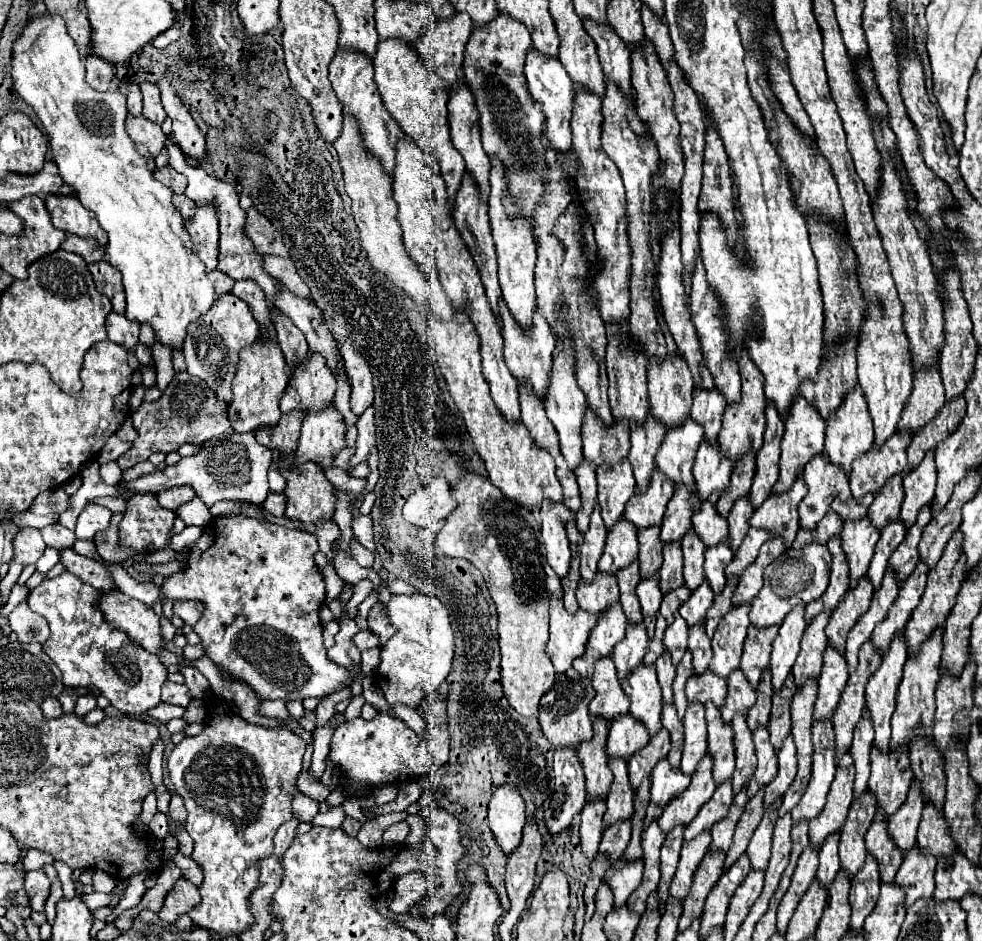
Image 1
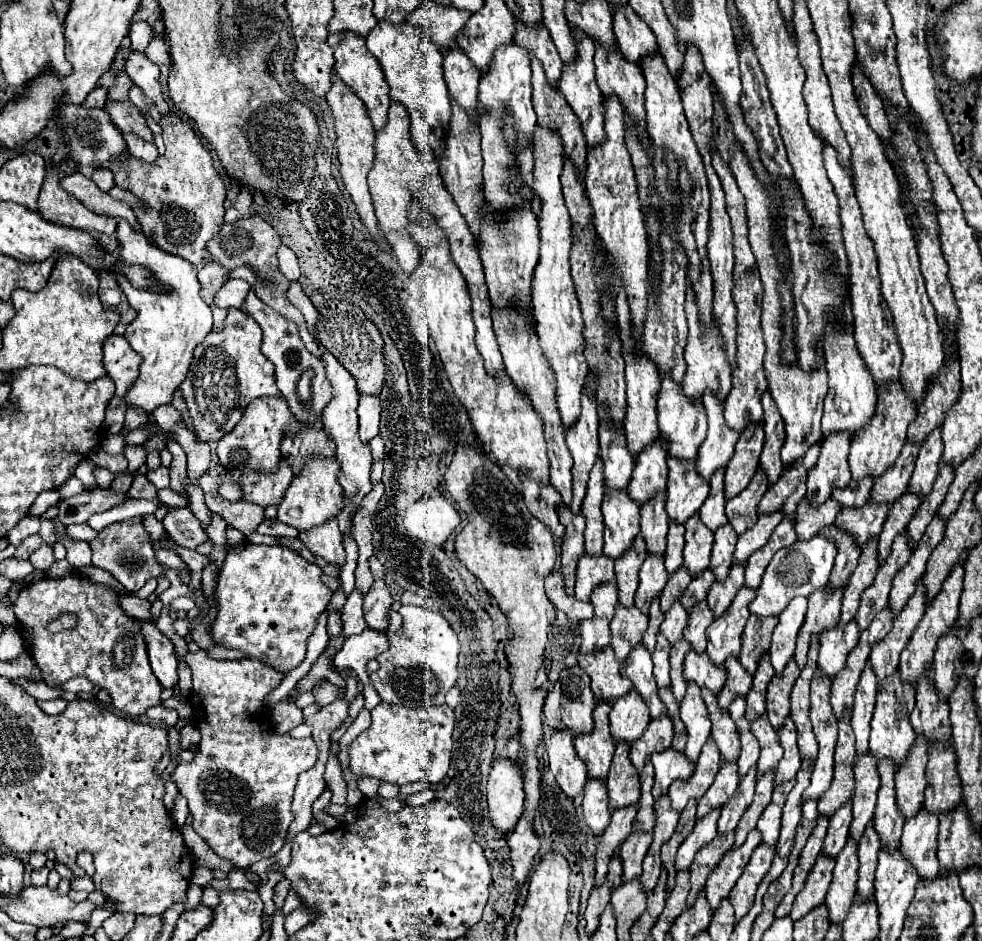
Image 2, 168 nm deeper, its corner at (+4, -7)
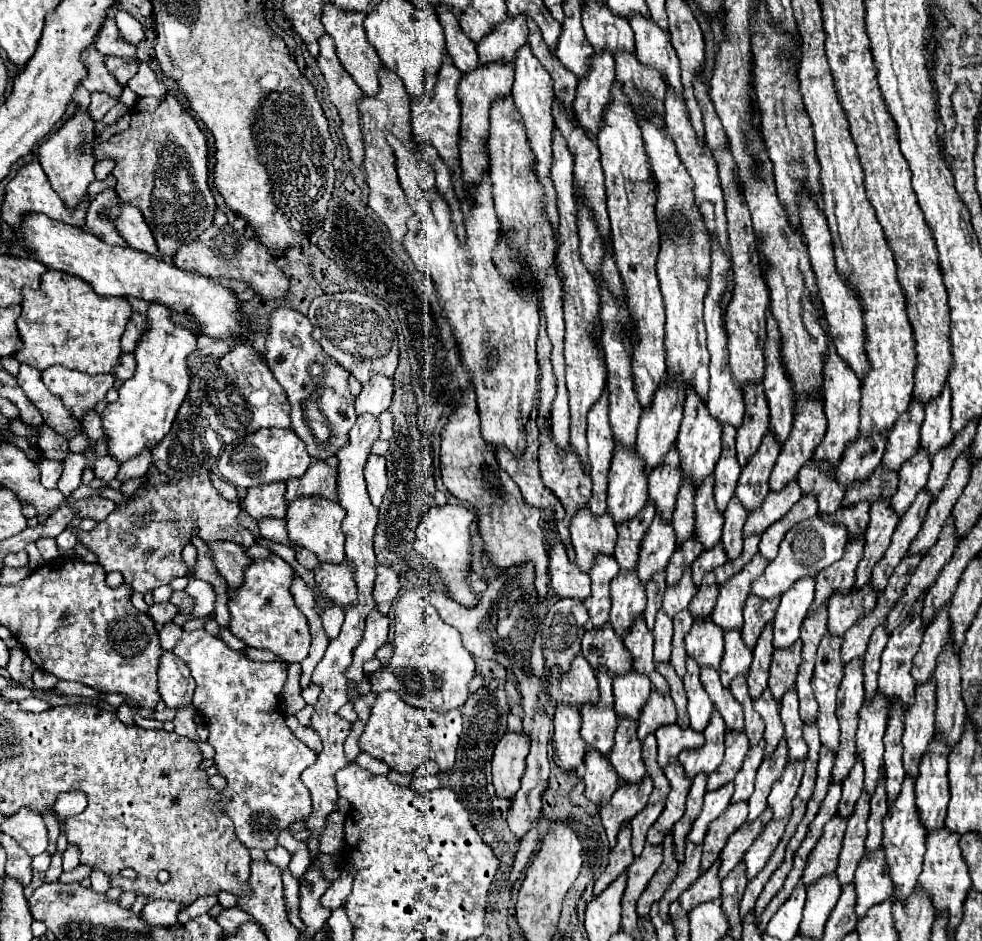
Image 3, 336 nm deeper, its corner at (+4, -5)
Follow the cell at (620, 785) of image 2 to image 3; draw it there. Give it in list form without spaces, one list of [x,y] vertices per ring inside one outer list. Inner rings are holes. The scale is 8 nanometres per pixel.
[[[619,718],[609,760],[625,782],[641,782],[645,776],[641,742],[637,740],[637,722],[631,722],[631,718]]]

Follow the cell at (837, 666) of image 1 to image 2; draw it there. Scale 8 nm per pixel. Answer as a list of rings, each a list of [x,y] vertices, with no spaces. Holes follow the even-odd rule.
[[[851,620],[843,628],[823,632],[823,636],[819,636],[819,660],[817,660],[821,676],[827,676],[833,682],[839,670],[845,668],[847,652],[855,648],[857,640],[859,640],[859,628],[855,620]]]

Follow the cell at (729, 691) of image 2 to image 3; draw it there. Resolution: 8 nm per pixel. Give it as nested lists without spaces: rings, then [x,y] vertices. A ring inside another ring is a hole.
[[[729,630],[725,634],[725,652],[723,652],[723,662],[719,666],[723,686],[729,686],[729,682],[737,674],[747,674],[751,660],[753,652],[747,646],[743,646],[741,630]]]

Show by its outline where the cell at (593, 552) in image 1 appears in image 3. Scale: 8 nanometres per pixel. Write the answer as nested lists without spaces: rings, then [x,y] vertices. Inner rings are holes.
[[[607,388],[603,390],[599,402],[595,402],[587,418],[587,442],[593,478],[593,496],[589,500],[589,508],[595,516],[599,516],[607,510],[607,472],[615,446],[611,438],[611,426],[607,422]]]

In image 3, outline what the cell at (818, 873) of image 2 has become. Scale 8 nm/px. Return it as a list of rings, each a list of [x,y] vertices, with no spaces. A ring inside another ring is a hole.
[[[835,814],[825,824],[823,836],[819,838],[817,846],[811,850],[809,860],[807,860],[807,868],[803,874],[805,884],[811,884],[811,882],[819,880],[821,876],[835,872],[839,852],[841,852],[841,840],[845,834],[845,826],[847,826],[847,818],[841,818],[839,814]]]

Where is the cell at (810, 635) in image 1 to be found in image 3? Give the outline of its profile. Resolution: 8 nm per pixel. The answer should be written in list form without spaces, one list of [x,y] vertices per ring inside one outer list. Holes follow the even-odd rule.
[[[863,534],[855,536],[849,540],[847,550],[843,554],[843,558],[831,566],[827,566],[825,570],[821,570],[817,574],[817,590],[815,590],[815,602],[809,610],[809,614],[815,612],[815,608],[819,604],[823,604],[831,594],[835,592],[843,592],[847,594],[855,582],[855,570],[859,560],[863,558]]]

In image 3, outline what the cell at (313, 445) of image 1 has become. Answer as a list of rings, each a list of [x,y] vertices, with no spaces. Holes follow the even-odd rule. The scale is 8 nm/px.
[[[299,498],[287,508],[287,530],[289,538],[297,544],[313,552],[319,562],[343,562],[345,558],[345,534],[341,530],[341,522],[345,518],[345,510],[337,502],[327,502],[323,498]]]

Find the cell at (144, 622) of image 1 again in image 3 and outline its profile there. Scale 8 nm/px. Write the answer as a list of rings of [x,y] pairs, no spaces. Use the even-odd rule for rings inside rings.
[[[163,652],[159,664],[159,694],[167,708],[185,708],[193,700],[195,680],[173,652]]]

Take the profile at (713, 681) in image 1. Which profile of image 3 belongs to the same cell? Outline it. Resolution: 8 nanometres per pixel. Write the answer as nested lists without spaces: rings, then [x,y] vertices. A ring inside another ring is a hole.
[[[707,618],[707,622],[695,622],[685,636],[685,650],[699,666],[719,668],[723,656],[723,630]]]

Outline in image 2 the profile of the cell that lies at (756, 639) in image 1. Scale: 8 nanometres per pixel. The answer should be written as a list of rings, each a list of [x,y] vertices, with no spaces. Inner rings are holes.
[[[753,614],[747,620],[743,640],[741,640],[739,662],[751,676],[757,670],[757,664],[763,658],[763,654],[767,654],[775,624],[777,624],[777,618],[757,618]]]

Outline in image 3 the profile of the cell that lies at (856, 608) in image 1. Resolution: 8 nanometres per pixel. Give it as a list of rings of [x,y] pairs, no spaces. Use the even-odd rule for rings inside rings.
[[[889,500],[873,502],[869,514],[871,514],[871,522],[865,532],[865,554],[857,566],[857,580],[855,580],[857,588],[861,588],[861,586],[865,586],[865,582],[869,582],[873,566],[877,560],[881,560],[881,556],[889,548],[891,534],[899,522],[899,516],[891,510]]]

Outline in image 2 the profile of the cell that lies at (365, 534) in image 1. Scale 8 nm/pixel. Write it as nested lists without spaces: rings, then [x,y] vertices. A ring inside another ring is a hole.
[[[371,556],[369,558],[369,568],[371,568],[371,574],[375,578],[375,584],[371,586],[369,594],[365,596],[365,604],[363,604],[363,612],[365,612],[365,622],[371,630],[377,630],[377,632],[387,632],[387,626],[389,626],[389,618],[387,618],[387,612],[389,612],[389,606],[391,606],[391,592],[389,588],[385,586],[385,568],[383,564]]]

